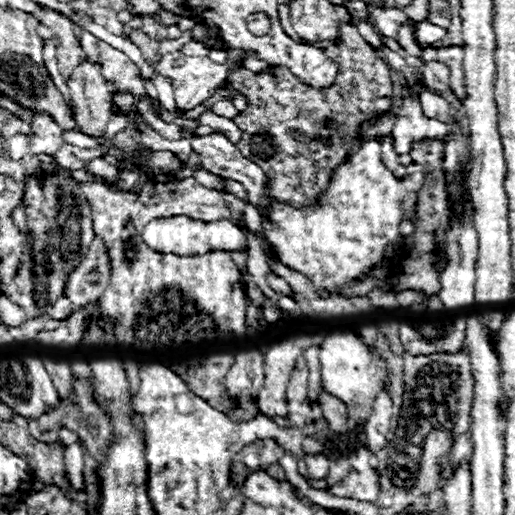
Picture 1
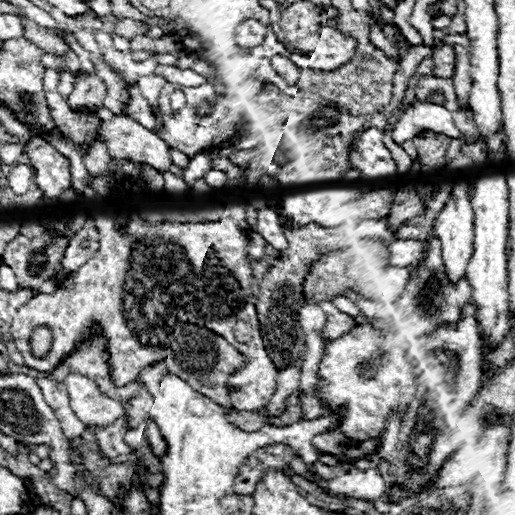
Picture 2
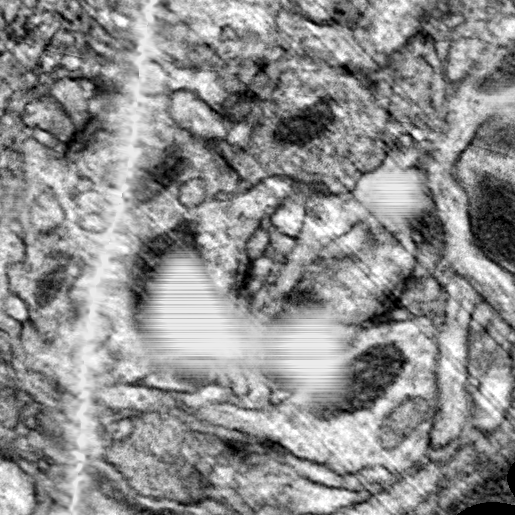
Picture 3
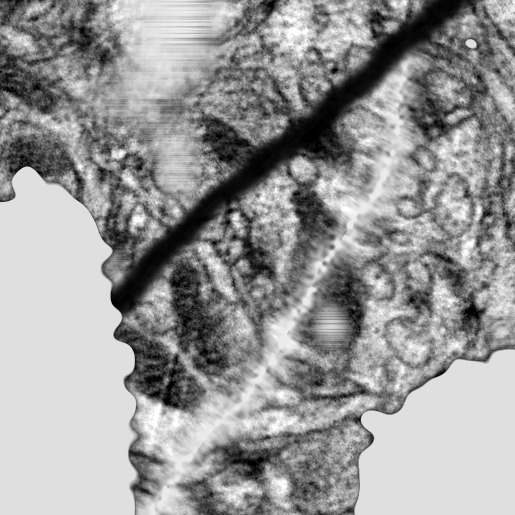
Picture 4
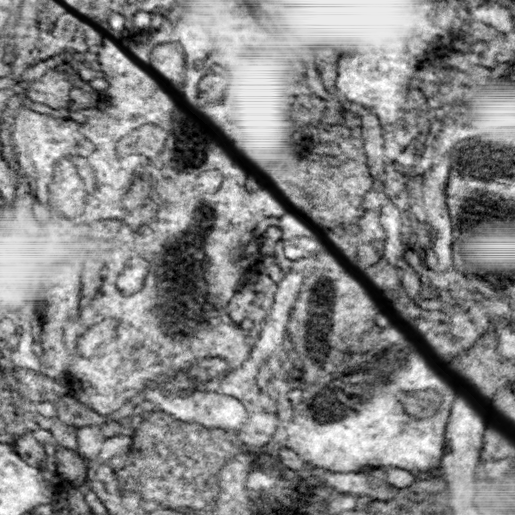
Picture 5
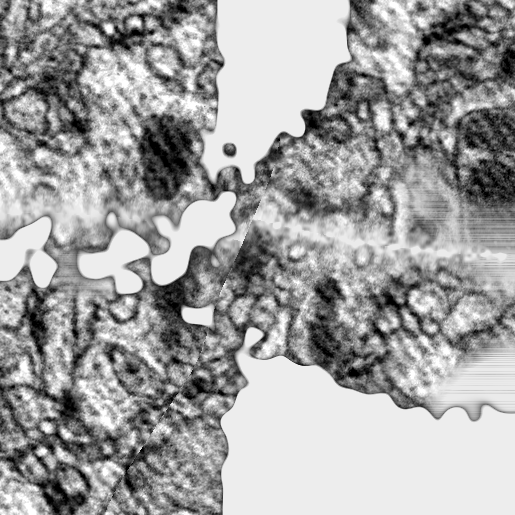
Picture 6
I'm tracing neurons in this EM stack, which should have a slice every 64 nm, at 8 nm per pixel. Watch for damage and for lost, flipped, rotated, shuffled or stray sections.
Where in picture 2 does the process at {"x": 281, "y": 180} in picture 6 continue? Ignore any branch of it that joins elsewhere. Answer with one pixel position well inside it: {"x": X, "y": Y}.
{"x": 301, "y": 124}

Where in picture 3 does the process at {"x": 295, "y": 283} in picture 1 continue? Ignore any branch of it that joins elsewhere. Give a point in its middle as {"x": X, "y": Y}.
{"x": 369, "y": 285}

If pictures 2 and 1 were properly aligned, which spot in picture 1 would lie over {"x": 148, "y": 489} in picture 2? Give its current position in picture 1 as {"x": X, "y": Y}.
{"x": 138, "y": 488}

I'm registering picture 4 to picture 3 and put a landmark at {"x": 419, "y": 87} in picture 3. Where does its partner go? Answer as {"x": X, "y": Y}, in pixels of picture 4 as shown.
{"x": 118, "y": 106}

